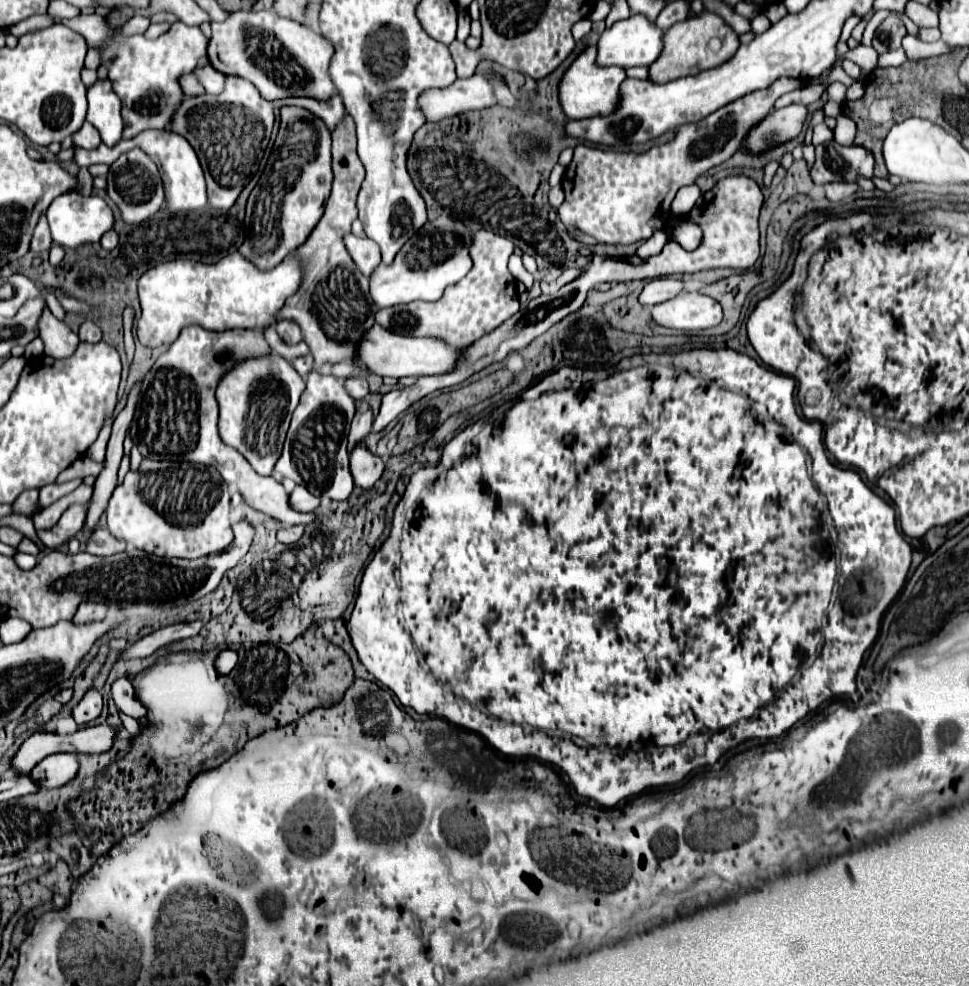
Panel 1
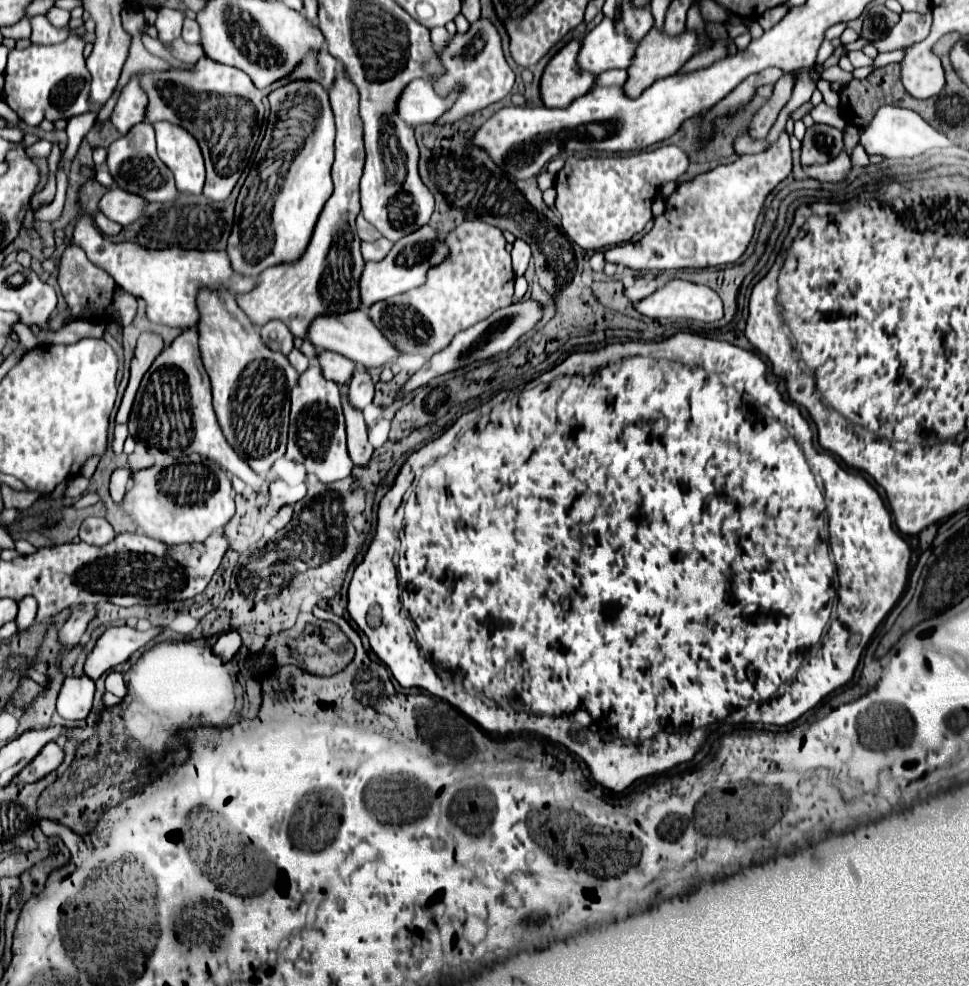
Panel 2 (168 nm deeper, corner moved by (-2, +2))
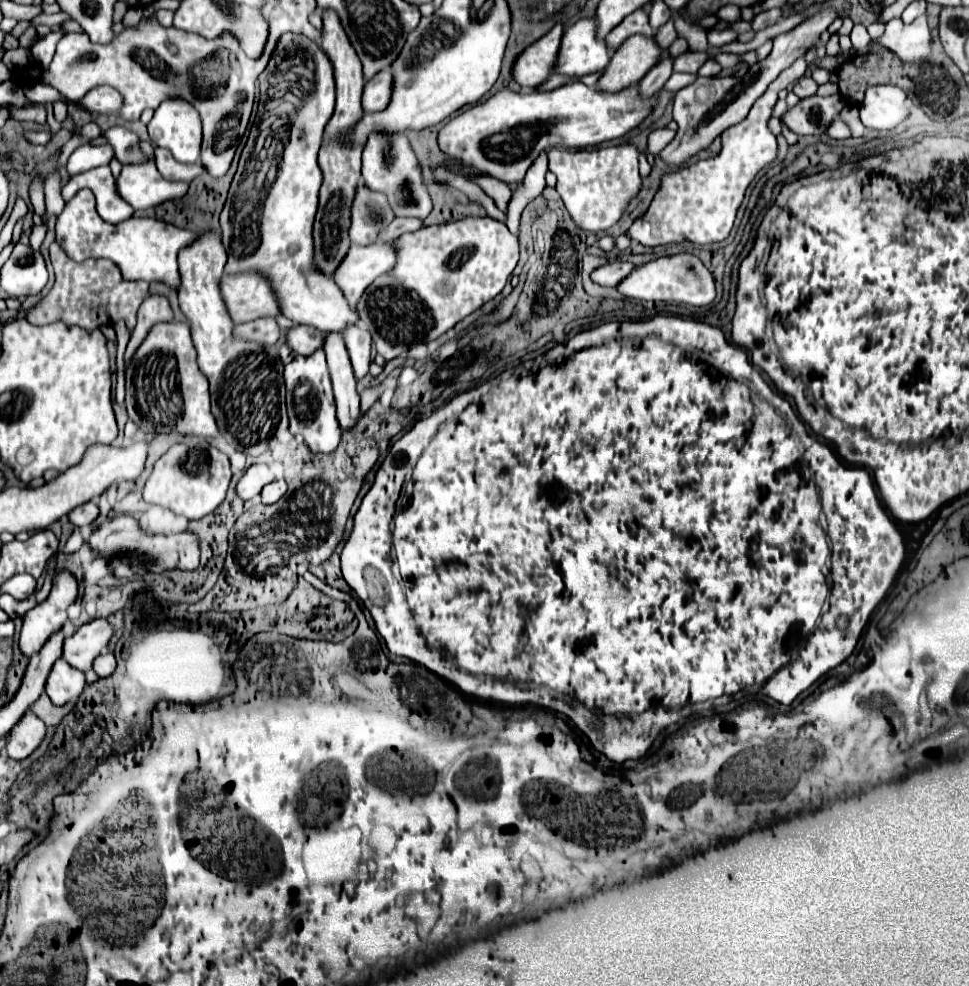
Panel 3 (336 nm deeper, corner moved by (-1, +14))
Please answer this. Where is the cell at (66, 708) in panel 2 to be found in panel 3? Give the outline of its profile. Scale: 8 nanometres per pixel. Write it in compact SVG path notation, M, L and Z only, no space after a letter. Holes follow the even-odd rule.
M57 659L49 671L45 693L53 701L53 705L65 705L67 701L75 701L85 687L85 673L67 665L67 661Z

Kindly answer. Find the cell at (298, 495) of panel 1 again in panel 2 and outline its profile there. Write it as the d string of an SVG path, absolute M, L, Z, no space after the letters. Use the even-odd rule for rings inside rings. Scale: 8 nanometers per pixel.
M274 481L268 489L268 503L276 509L284 507L284 505L294 505L302 499L306 499L306 485L288 485L284 481Z

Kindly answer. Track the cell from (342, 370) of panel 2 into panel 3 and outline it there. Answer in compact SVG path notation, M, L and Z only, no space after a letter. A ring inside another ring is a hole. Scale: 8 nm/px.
M293 325L285 333L285 343L299 355L311 355L315 349L323 347L323 333L311 325Z

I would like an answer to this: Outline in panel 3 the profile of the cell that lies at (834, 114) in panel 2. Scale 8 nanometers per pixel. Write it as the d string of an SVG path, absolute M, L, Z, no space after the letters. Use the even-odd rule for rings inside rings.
M809 75L801 77L801 79L795 83L795 87L793 87L793 93L795 93L797 97L801 97L801 99L815 95L815 91L817 91L817 83L815 83Z

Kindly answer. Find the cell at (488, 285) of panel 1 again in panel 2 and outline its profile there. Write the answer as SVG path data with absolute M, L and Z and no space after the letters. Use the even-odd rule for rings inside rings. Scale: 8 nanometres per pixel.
M478 219L464 221L446 235L450 259L428 271L426 285L408 293L378 301L368 315L376 327L396 343L402 353L432 357L442 351L456 333L484 321L496 309L514 303L514 271L506 251L504 233Z

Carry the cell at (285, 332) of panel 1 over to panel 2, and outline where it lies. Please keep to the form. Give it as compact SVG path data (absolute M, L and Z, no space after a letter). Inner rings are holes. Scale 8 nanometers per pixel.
M270 321L260 329L260 335L264 339L264 343L274 349L280 351L284 355L288 355L294 349L294 335L292 331L282 323L282 321Z

